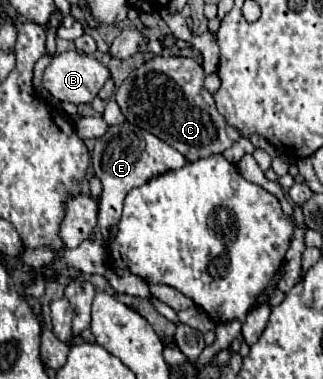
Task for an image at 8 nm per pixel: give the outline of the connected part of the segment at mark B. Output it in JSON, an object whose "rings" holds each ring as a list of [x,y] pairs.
{"rings":[[[69,50],[57,54],[45,68],[43,86],[61,102],[89,104],[109,76],[107,66],[93,56]]]}

